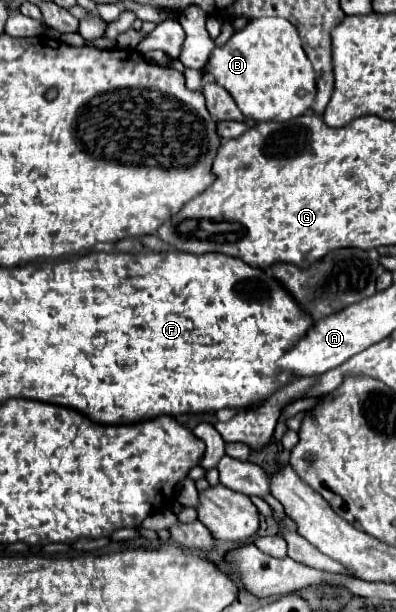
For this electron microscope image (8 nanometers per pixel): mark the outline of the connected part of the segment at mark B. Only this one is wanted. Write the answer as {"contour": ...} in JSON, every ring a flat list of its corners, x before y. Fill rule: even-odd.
{"contour":[[256,18,242,30,234,32,224,46,216,46,206,62,204,84,214,82,230,92,242,114,254,122,286,122,304,114,316,98,316,76,312,62,306,58,296,26,284,18]]}

